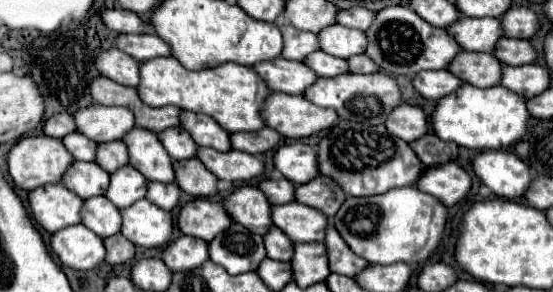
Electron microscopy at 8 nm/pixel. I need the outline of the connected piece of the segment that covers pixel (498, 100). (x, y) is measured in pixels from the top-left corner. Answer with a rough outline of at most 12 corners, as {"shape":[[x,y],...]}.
{"shape":[[465,83],[439,99],[435,135],[511,149],[529,131],[525,99]]}

